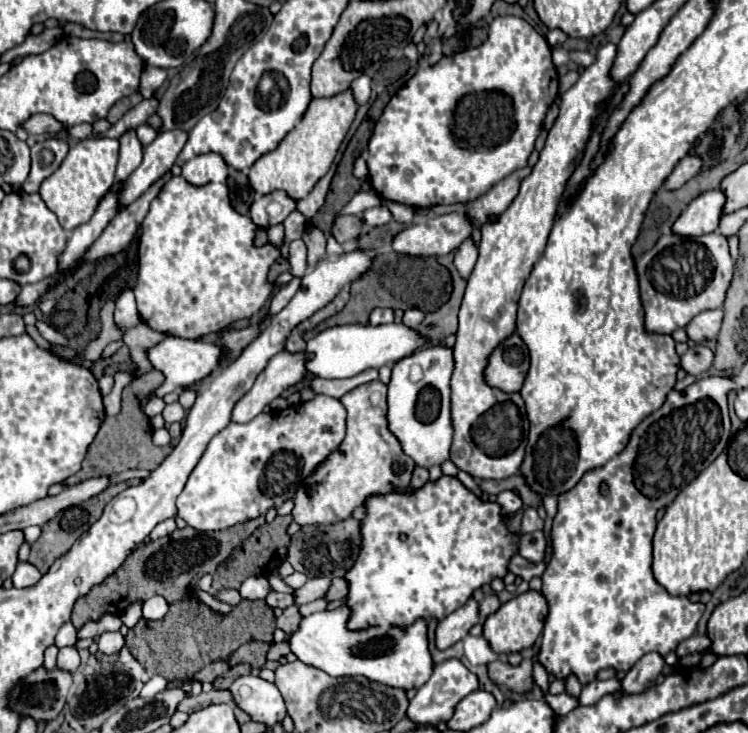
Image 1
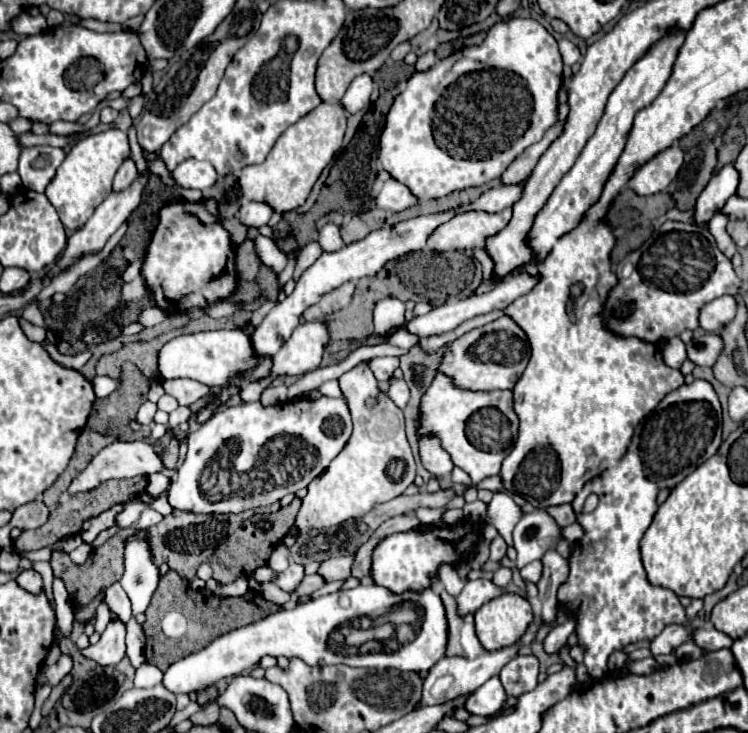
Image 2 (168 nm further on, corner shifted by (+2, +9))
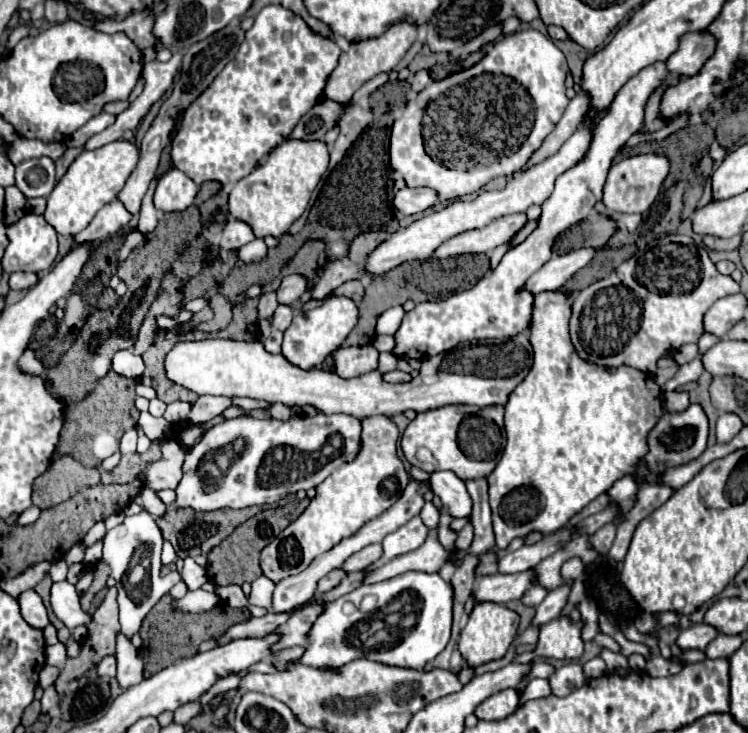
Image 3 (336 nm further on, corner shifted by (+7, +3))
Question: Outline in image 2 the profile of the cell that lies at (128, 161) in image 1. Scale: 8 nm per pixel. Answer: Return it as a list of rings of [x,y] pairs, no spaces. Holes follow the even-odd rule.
[[[129,158],[125,160],[125,164],[121,164],[121,168],[117,170],[117,176],[113,180],[113,190],[123,190],[127,188],[137,176],[137,166],[135,166],[135,160]]]

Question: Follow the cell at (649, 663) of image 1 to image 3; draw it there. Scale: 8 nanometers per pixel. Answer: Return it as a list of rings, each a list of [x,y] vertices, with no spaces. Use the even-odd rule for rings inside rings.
[[[696,624],[696,626],[686,628],[686,630],[680,632],[680,636],[678,636],[678,646],[680,646],[682,650],[690,650],[690,648],[704,650],[716,636],[718,636],[718,630],[716,630],[714,626]]]

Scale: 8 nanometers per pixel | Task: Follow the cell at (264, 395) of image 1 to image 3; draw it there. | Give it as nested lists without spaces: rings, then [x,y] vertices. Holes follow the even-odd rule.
[[[330,294],[324,298],[320,306],[306,312],[298,312],[292,318],[292,324],[284,330],[282,354],[294,366],[300,366],[304,370],[316,368],[324,362],[326,356],[330,356],[346,340],[356,322],[358,322],[358,304],[352,302],[352,298]]]

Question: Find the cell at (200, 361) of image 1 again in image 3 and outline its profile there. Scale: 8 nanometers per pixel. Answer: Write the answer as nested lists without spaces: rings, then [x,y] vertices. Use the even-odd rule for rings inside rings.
[[[530,332],[516,334],[502,342],[464,342],[456,348],[422,360],[420,374],[406,384],[384,382],[378,370],[356,378],[340,378],[336,372],[312,368],[300,370],[292,366],[282,354],[268,354],[260,342],[238,340],[200,340],[178,342],[166,356],[166,374],[172,382],[196,392],[214,396],[248,396],[266,402],[280,402],[284,406],[314,406],[324,414],[350,414],[354,418],[368,416],[396,416],[406,410],[428,412],[446,404],[470,406],[506,406],[510,392],[528,376],[532,368]]]

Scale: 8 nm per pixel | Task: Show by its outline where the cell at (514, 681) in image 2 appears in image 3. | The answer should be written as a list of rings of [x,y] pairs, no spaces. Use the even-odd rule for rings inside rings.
[[[534,662],[534,666],[532,666],[530,674],[522,680],[520,688],[516,688],[516,690],[518,690],[518,692],[522,692],[522,690],[524,690],[524,686],[528,684],[528,680],[532,680],[532,678],[550,678],[552,674],[554,674],[554,666],[550,666],[550,664],[546,664],[546,662]]]

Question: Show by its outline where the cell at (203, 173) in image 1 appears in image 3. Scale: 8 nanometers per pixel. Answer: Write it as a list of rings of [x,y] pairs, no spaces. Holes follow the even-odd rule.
[[[180,170],[166,172],[154,192],[154,206],[156,210],[170,214],[170,212],[182,212],[186,210],[198,194],[198,186]]]

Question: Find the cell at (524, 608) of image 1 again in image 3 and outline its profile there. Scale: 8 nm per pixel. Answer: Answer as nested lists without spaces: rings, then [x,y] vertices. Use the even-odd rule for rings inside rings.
[[[478,602],[470,614],[468,624],[464,626],[464,630],[460,632],[460,640],[458,640],[458,650],[464,656],[466,664],[470,668],[482,666],[490,660],[498,660],[508,652],[508,646],[512,644],[516,630],[518,630],[518,614],[508,610],[504,604],[496,604],[496,602]]]

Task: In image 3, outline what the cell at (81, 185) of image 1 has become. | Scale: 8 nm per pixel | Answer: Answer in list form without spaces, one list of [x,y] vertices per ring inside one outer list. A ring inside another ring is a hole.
[[[116,140],[98,150],[78,154],[78,158],[70,164],[68,172],[62,176],[62,180],[48,196],[48,206],[44,212],[46,222],[58,234],[64,236],[74,236],[76,232],[84,230],[102,206],[116,200],[118,192],[124,188],[124,182],[136,168],[138,160],[140,160],[140,150],[126,140]]]

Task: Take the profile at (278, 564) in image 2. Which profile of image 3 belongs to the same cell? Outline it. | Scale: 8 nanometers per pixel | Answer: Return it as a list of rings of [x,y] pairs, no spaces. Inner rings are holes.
[[[260,576],[252,582],[252,594],[250,594],[248,602],[268,610],[272,604],[272,590],[274,590],[274,584],[266,576]]]

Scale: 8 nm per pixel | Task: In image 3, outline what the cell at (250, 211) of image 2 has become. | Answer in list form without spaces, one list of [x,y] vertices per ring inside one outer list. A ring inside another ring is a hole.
[[[228,218],[228,224],[222,232],[222,238],[218,242],[218,246],[222,250],[238,250],[240,246],[248,244],[254,240],[254,232],[248,224],[236,220],[236,218]]]

